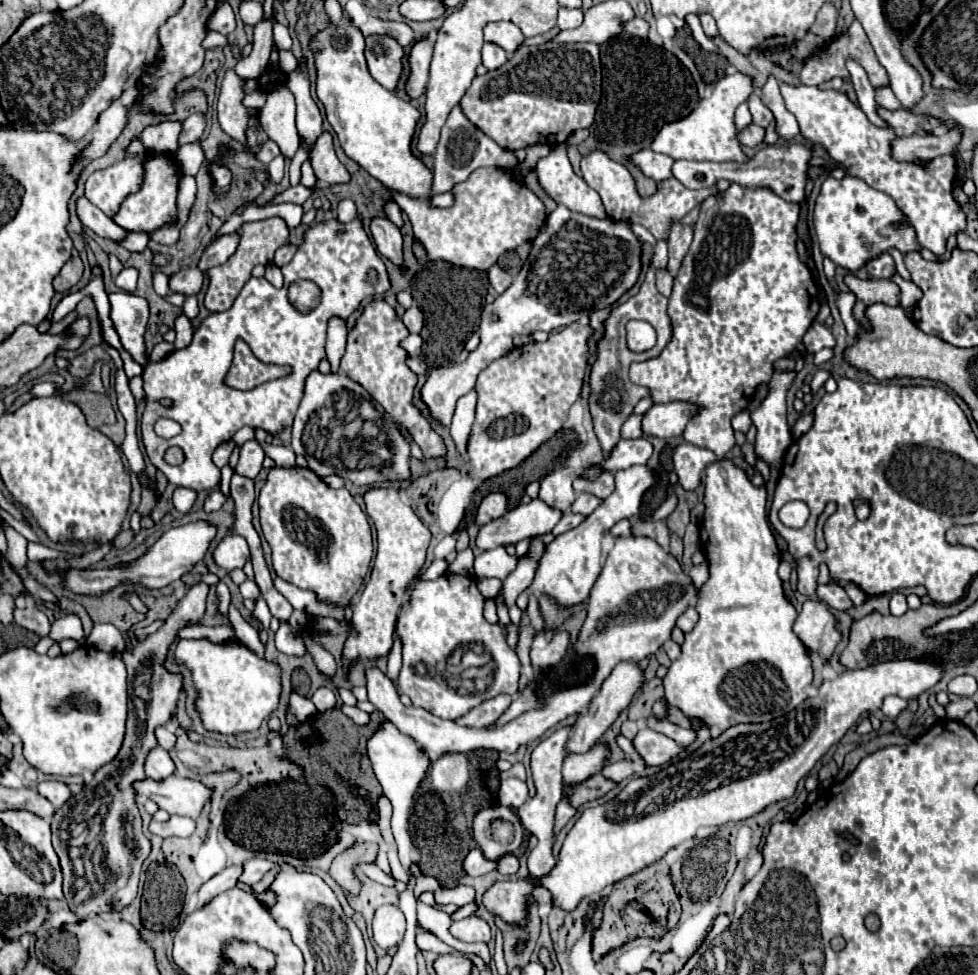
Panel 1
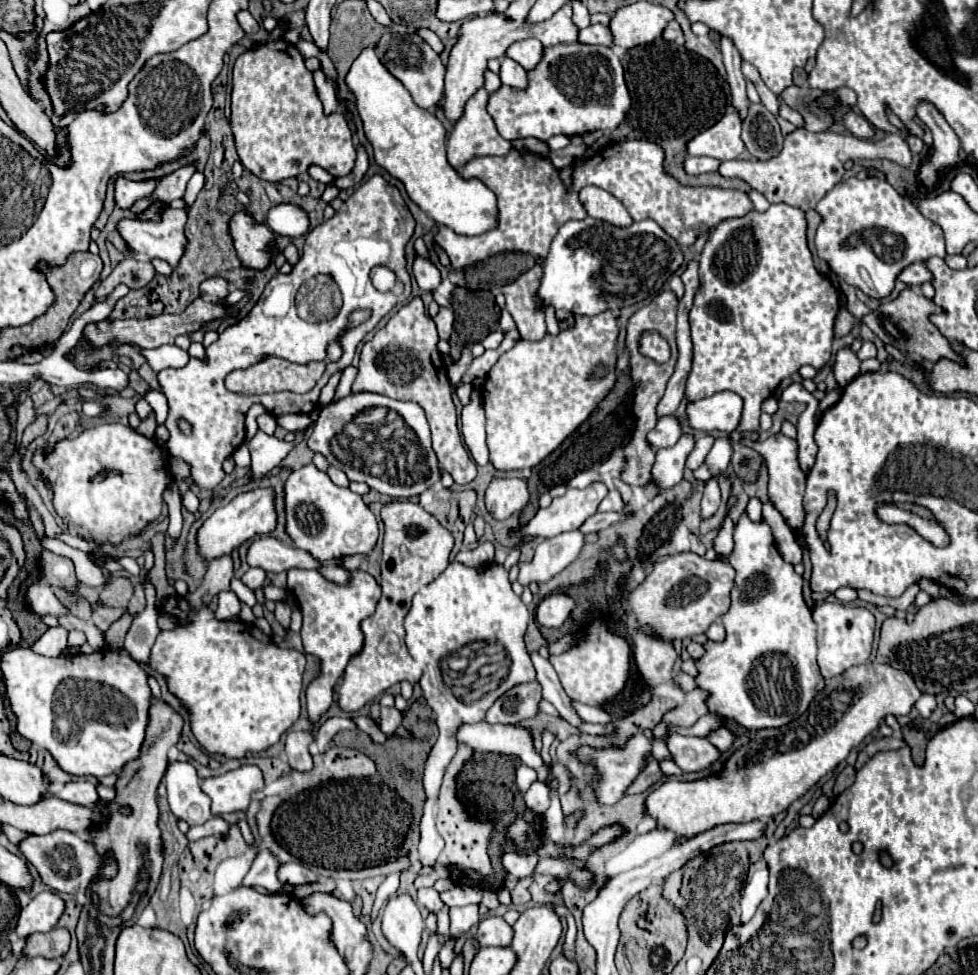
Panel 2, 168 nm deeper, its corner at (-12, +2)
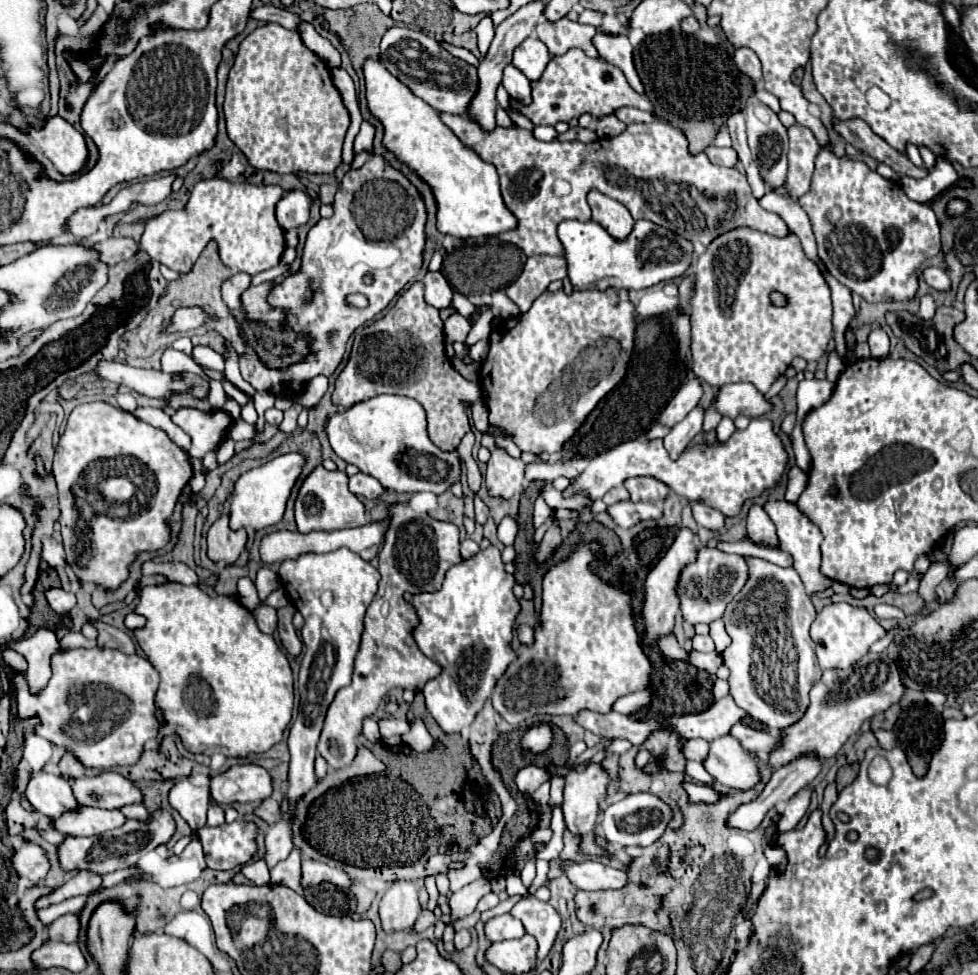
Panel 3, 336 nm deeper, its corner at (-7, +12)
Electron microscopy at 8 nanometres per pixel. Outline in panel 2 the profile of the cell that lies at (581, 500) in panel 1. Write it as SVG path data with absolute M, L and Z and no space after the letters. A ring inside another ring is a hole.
M610 489L606 499L598 507L598 511L622 511L622 509L624 509L624 501L622 501L622 495L618 493L618 489Z

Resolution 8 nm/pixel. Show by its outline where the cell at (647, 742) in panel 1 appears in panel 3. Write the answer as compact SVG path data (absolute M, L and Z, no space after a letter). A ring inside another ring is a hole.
M731 735L709 741L709 757L703 767L715 781L731 789L749 789L759 781L755 759Z

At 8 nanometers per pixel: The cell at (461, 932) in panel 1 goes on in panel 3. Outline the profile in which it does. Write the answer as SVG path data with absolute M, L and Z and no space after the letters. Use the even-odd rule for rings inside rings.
M505 913L505 915L493 917L485 923L485 935L489 941L505 941L505 939L523 937L525 929L523 929L523 923L519 919Z

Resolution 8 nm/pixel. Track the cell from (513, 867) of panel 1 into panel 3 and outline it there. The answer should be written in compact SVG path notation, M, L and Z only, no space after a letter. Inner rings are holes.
M559 861L561 869L569 877L569 881L583 891L599 891L599 889L619 889L625 885L625 871L613 869L599 861Z

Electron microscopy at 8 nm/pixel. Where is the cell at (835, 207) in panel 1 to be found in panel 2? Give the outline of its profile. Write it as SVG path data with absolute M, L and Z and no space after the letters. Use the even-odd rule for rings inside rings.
M850 177L836 183L836 187L820 199L816 211L822 217L816 231L818 257L826 261L842 281L872 299L888 297L904 267L924 263L930 257L946 257L940 225L920 215L916 205L878 177Z

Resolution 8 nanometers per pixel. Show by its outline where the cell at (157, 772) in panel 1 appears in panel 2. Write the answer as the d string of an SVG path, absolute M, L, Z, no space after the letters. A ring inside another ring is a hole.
M174 763L168 767L164 779L168 787L170 811L178 819L188 825L202 825L212 817L210 799L200 787L202 779L198 779L196 769L190 763Z

